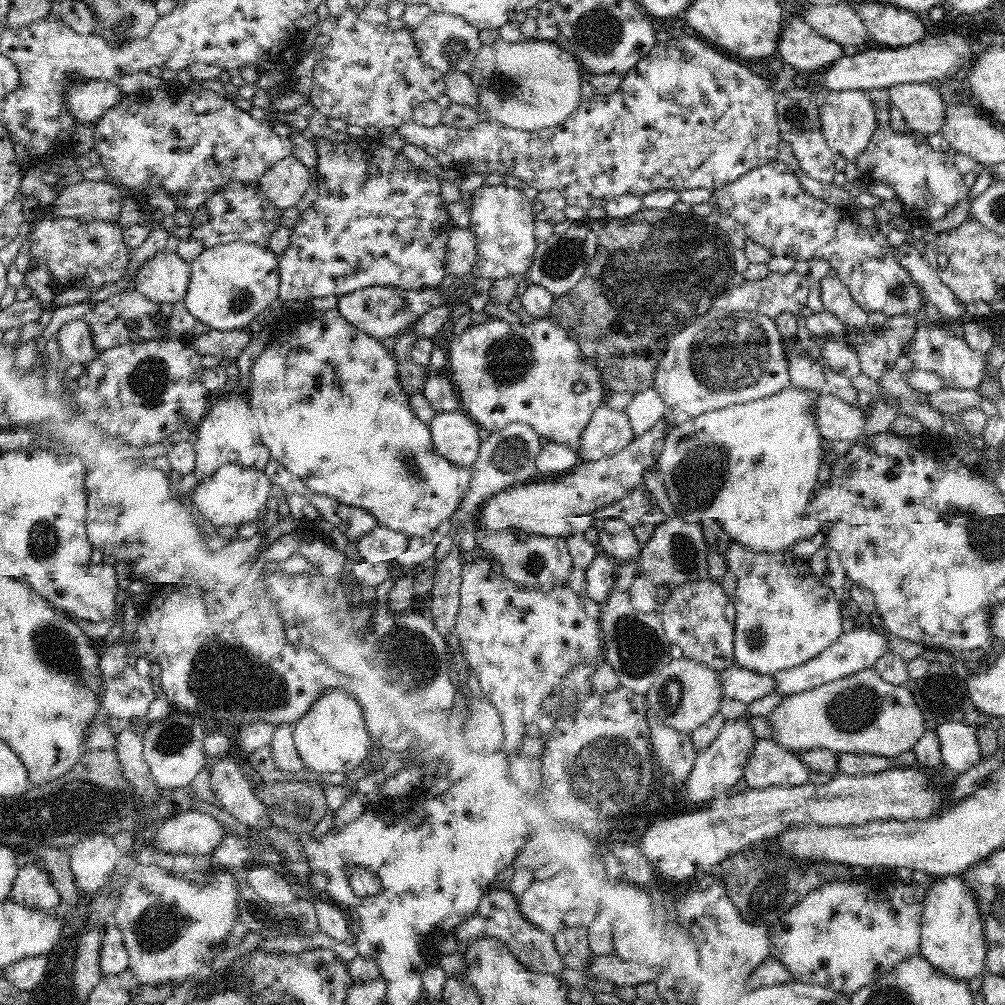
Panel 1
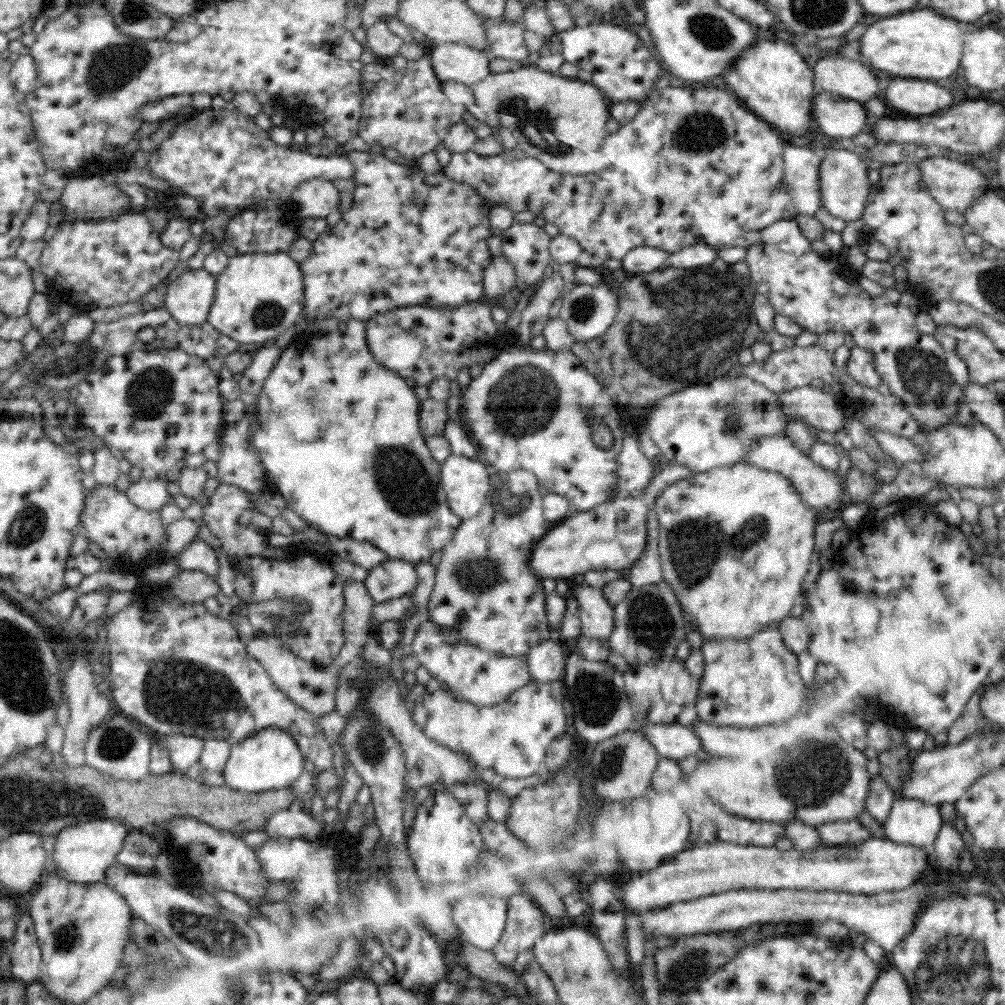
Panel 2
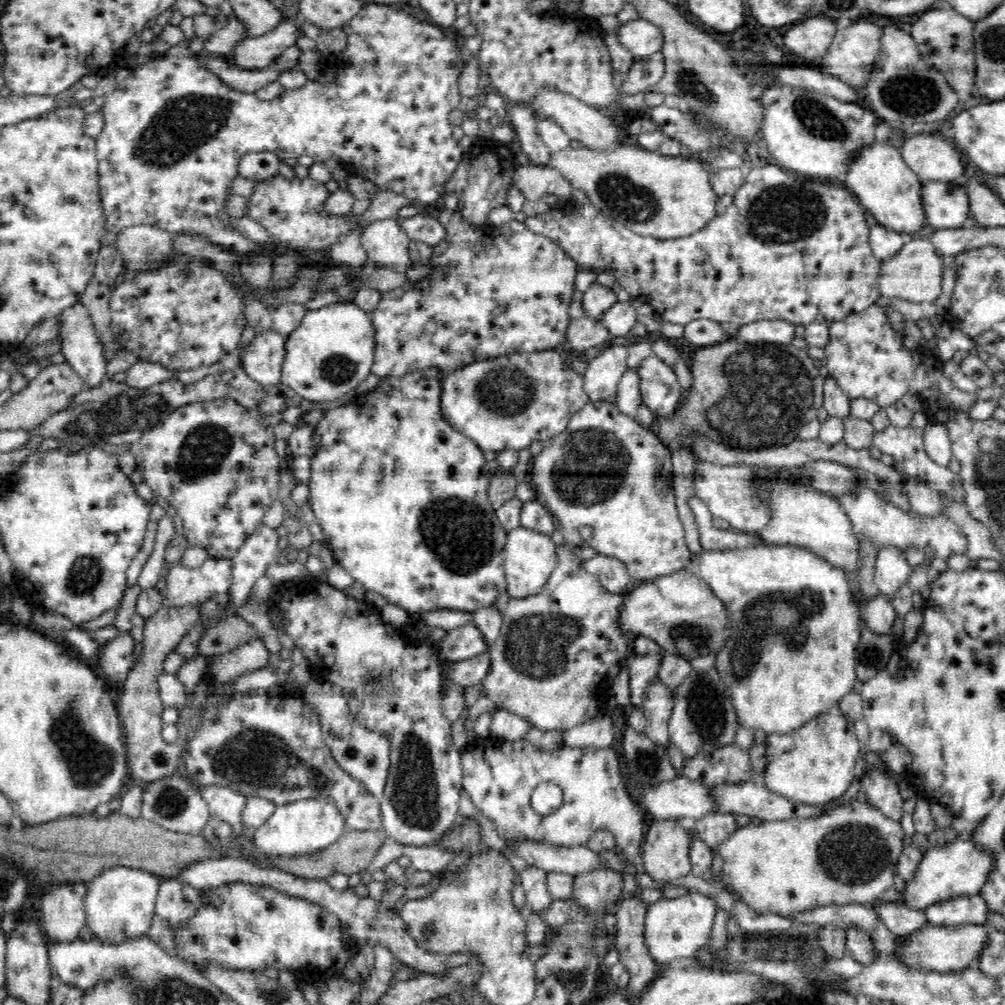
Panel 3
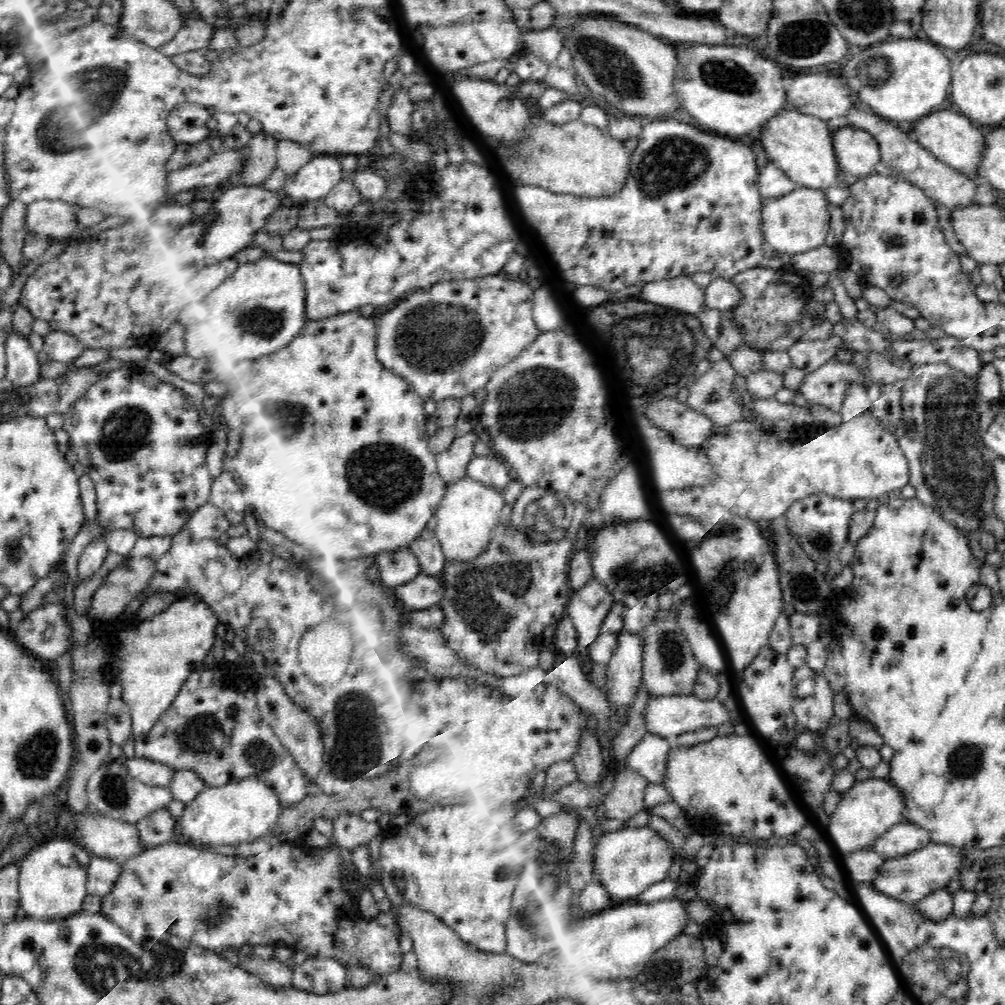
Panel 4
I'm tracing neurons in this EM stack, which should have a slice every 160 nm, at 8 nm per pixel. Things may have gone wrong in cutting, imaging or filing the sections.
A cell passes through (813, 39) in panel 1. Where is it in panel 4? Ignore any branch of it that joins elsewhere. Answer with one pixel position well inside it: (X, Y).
(857, 153)

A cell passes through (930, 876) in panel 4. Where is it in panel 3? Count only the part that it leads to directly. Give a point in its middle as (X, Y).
(950, 949)

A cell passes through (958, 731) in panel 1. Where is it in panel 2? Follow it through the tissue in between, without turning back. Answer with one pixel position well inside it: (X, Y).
(911, 823)

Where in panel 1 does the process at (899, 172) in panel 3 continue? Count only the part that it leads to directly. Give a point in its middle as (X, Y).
(736, 12)

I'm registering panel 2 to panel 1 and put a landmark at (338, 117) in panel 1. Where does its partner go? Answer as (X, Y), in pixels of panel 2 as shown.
(370, 134)

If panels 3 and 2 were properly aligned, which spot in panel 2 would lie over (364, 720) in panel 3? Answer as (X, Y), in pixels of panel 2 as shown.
(311, 672)

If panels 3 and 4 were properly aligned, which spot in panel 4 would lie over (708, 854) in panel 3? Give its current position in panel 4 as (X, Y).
(675, 766)

